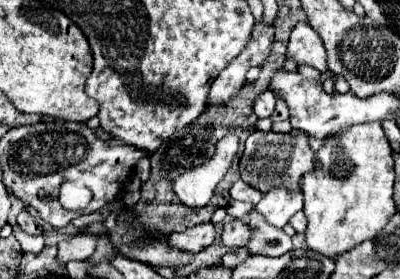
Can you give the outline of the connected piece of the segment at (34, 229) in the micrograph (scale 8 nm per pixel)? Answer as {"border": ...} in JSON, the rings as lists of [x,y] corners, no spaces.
{"border":[[[22,210],[16,220],[18,220],[20,228],[22,228],[26,234],[42,234],[42,230],[38,228],[38,222],[28,214],[28,210]]]}

